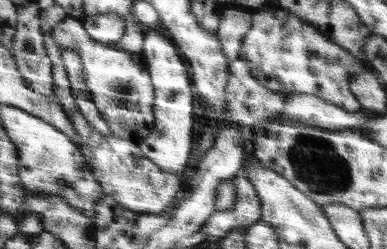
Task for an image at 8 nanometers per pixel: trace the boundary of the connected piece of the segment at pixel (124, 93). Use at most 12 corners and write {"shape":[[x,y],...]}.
{"shape":[[68,17],[50,34],[80,54],[92,101],[119,138],[153,130],[143,55]]}

